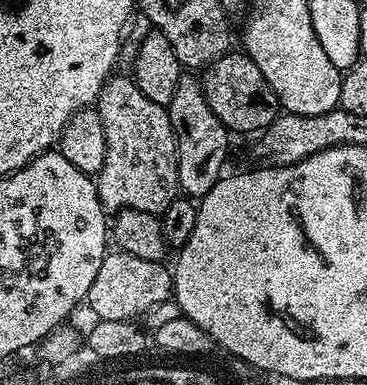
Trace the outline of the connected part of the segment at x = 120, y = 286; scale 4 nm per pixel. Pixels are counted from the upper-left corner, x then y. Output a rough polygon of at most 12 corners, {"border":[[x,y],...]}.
{"border":[[107,251],[85,303],[128,320],[171,299],[165,263]]}

